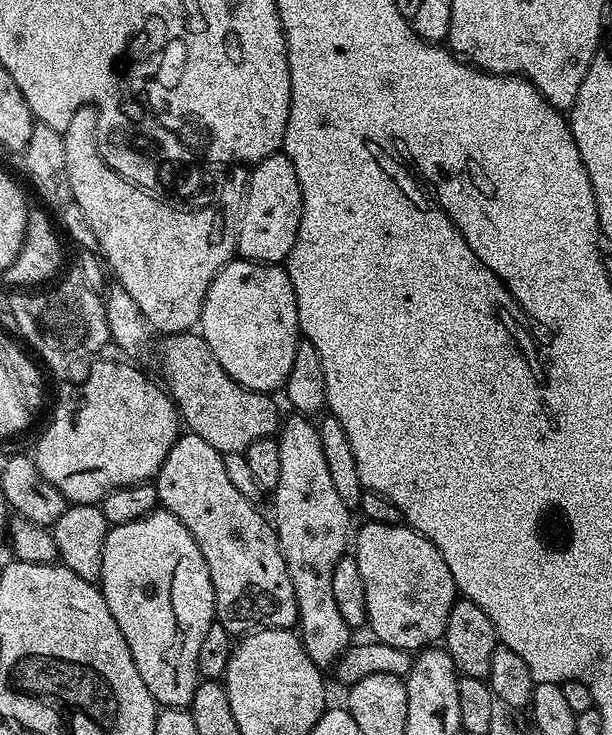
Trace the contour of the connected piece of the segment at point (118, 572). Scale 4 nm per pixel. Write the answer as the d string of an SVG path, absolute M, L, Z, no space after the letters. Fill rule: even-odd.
M160 506L155 512L147 512L142 518L134 522L122 522L109 527L106 542L102 546L102 574L98 581L101 594L106 598L106 606L110 606L110 614L114 614L114 622L118 622L118 630L122 630L122 638L126 638L126 646L130 646L130 654L134 654L134 666L138 666L138 674L142 674L142 682L146 682L146 690L155 698L157 705L166 708L188 708L194 698L194 690L198 683L198 646L202 646L202 638L210 630L216 620L216 599L214 586L210 578L210 570L206 566L206 558L202 558L202 550L194 542L190 530L182 526L182 522Z

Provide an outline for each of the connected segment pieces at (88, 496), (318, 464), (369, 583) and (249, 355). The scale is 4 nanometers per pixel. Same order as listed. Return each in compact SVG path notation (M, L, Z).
M93 359L83 373L84 381L57 402L56 413L34 451L36 465L46 482L53 484L72 504L99 505L114 490L151 481L182 432L182 421L172 397L157 381L156 385L146 373L139 372L132 365L135 363L119 364L116 360L104 359Z
M289 415L283 417L276 440L282 470L278 486L274 489L276 501L272 504L271 515L290 582L294 582L299 638L304 643L306 654L310 654L310 662L328 670L354 640L353 629L338 611L332 585L334 566L338 566L346 554L347 548L344 547L350 544L353 513L346 502L338 498L338 490L334 490L330 470L326 470L326 457L322 454L322 438L318 438L317 425L311 424L313 421L307 415Z
M370 520L361 525L354 532L354 555L358 562L358 574L362 574L367 631L372 631L379 643L403 648L405 652L415 653L435 645L443 637L446 618L450 618L452 605L458 599L456 583L450 574L450 566L446 566L446 558L438 554L436 547L421 532L404 524L383 524Z
M243 258L229 260L208 288L200 311L198 332L210 346L214 358L218 358L222 370L230 374L230 378L255 392L272 394L275 388L283 389L294 363L296 347L302 341L294 284L290 282L287 271L280 264L258 264Z

